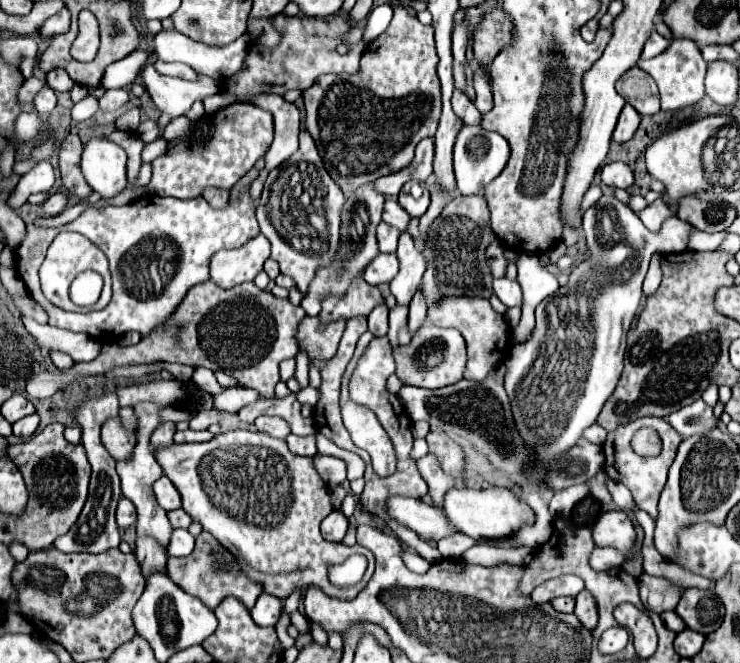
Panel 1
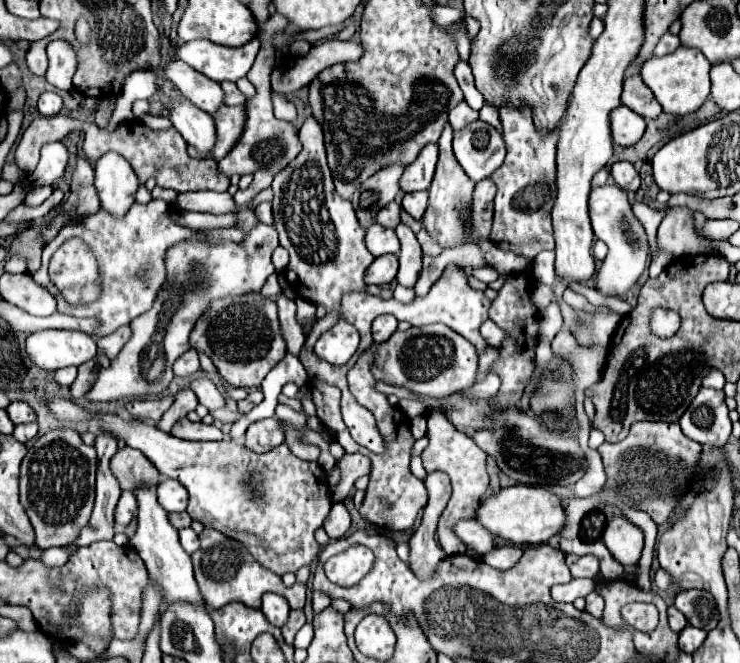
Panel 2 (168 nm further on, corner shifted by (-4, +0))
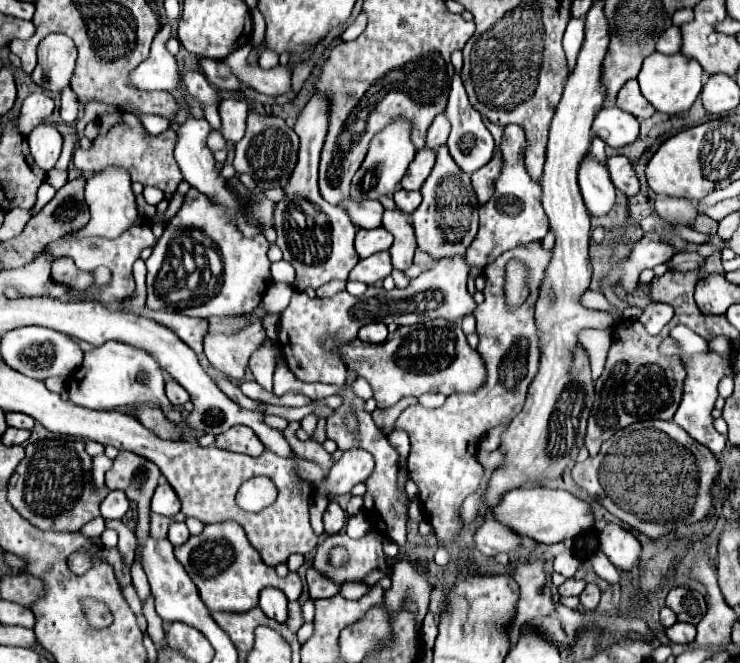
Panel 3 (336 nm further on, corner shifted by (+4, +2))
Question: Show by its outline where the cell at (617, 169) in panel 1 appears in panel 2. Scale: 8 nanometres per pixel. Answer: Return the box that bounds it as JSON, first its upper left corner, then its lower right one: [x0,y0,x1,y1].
[611,161,641,191]

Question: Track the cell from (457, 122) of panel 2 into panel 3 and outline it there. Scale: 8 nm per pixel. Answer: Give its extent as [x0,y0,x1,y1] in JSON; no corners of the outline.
[425,113,451,149]

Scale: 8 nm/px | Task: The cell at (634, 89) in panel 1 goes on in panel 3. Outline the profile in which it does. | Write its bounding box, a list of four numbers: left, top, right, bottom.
[617,79,655,121]

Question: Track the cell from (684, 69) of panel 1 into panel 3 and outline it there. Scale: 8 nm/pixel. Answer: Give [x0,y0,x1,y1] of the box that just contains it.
[637,53,703,115]

